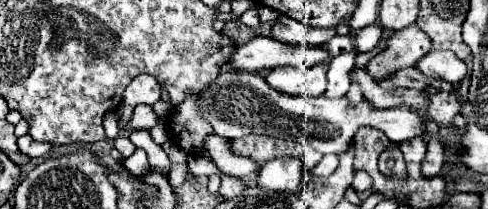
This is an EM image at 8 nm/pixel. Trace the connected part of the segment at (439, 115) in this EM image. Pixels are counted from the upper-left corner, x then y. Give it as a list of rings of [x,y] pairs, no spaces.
[[[432,93],[432,95],[428,95],[428,105],[426,107],[422,107],[422,109],[410,107],[410,111],[414,111],[422,119],[422,123],[428,123],[432,119],[440,127],[450,127],[454,115],[460,111],[460,105],[458,105],[454,95]]]

